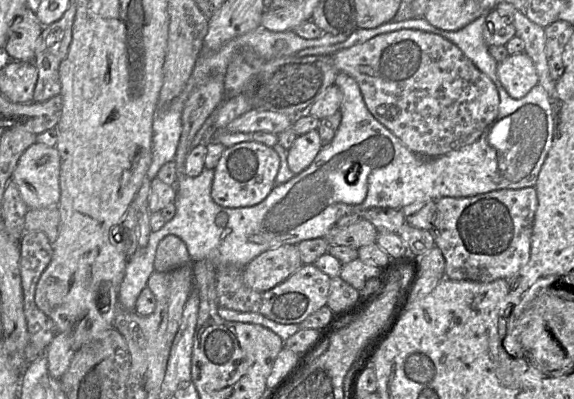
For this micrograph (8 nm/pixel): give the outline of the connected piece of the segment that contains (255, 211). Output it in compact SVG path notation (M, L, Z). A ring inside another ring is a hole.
M483 16L475 19L462 29L457 31L445 31L438 28L438 31L434 32L430 29L425 28L424 26L407 26L407 28L402 29L414 29L420 30L424 32L429 32L433 34L437 34L447 39L456 45L463 54L485 75L487 75L493 84L495 85L498 95L499 95L499 110L497 117L485 128L481 136L472 144L462 147L453 152L447 153L445 155L433 158L425 158L418 154L410 151L399 138L397 138L391 131L389 131L384 125L382 125L379 121L377 121L372 114L369 112L366 104L364 102L363 96L361 94L360 88L357 82L345 73L338 73L335 79L335 85L340 89L342 93L342 102L340 106L341 113L341 122L338 127L338 130L332 139L331 143L327 146L321 148L319 153L314 158L313 162L310 164L308 168L303 170L298 175L295 175L289 181L284 184L275 186L269 195L259 204L251 206L251 207L240 207L240 208L227 208L222 207L216 204L211 197L211 188L212 182L214 178L214 169L203 169L202 173L197 177L184 177L182 181L176 184L176 198L175 198L175 207L176 214L175 216L158 231L151 231L148 244L144 248L138 248L131 256L129 256L125 273L122 282L119 285L119 293L118 293L118 301L120 305L128 311L134 311L136 300L141 293L141 291L146 288L147 281L150 275L154 272L154 259L157 246L159 242L167 235L175 235L179 237L186 245L188 253L190 255L191 261L200 261L200 260L208 260L215 268L217 266L228 266L234 265L237 267L245 267L250 261L259 256L261 253L280 247L282 245L297 245L304 240L316 239L316 238L324 238L324 236L328 233L328 231L336 225L337 221L345 215L348 214L361 214L363 211L371 209L371 208L392 208L392 209L402 209L405 206L411 205L413 203L421 202L424 200L439 200L443 197L454 197L454 198L465 198L476 196L479 194L488 193L495 190L500 189L522 189L527 187L535 187L540 170L544 164L544 161L548 155L550 147L553 141L553 126L554 126L554 106L553 100L549 96L549 94L542 88L540 85L535 86L526 96L521 99L513 99L509 96L509 94L502 87L498 77L497 77L497 62L490 55L488 47L486 46L483 39L483 25L485 19Z

